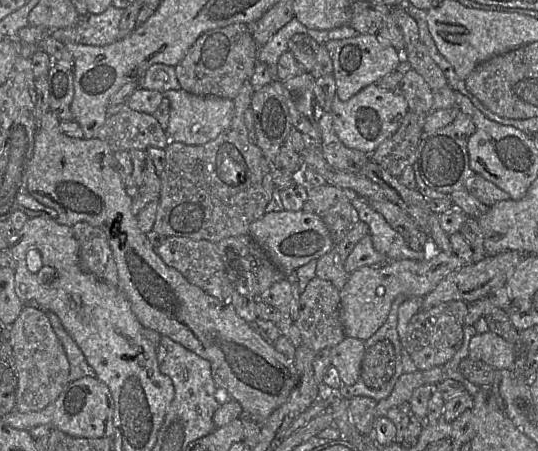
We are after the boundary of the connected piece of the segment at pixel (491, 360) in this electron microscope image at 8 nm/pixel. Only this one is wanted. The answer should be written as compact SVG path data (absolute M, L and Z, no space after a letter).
M491 331L477 333L469 342L469 357L483 361L497 370L512 370L515 360L515 344Z

